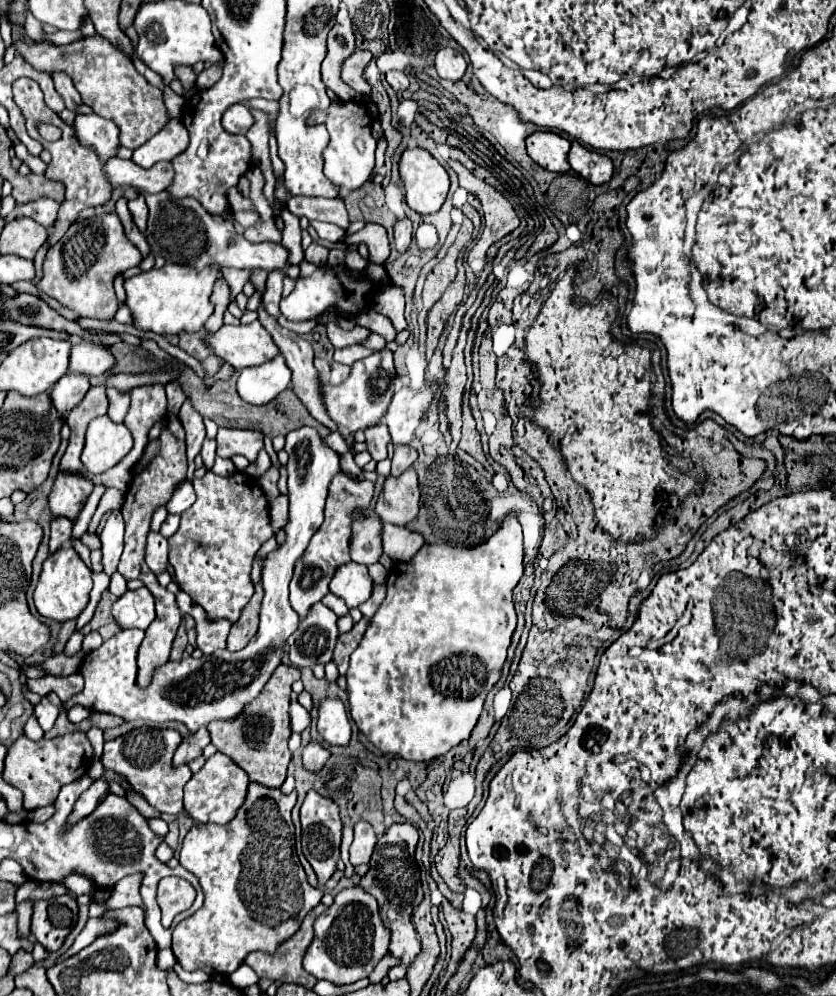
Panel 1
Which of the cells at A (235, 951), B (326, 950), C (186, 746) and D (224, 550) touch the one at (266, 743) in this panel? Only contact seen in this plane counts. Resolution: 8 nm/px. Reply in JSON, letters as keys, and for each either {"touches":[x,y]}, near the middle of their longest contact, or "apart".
{"A":{"touches":[264,784]},"B":"apart","C":{"touches":[208,734]},"D":"apart"}

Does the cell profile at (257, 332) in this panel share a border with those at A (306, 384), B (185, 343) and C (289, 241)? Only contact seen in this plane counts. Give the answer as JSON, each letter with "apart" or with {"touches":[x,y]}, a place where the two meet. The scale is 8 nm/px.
{"A":{"touches":[270,334]},"B":{"touches":[205,344]},"C":"apart"}

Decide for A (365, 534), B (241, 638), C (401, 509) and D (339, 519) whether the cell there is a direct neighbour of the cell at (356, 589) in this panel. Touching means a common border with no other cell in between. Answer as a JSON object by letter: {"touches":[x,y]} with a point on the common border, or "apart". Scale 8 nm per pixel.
{"A":{"touches":[359,562]},"B":"apart","C":"apart","D":{"touches":[334,573]}}

